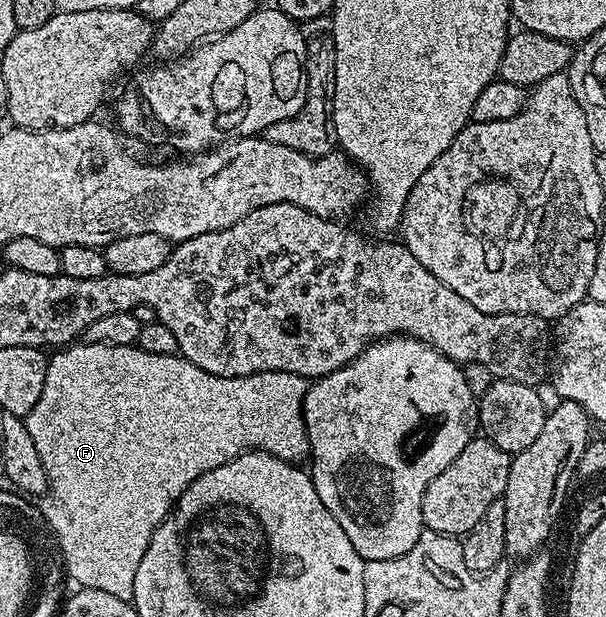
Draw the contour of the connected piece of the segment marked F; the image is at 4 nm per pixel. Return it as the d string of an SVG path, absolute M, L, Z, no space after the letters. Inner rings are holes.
M80 341L57 350L48 361L46 385L42 385L42 397L38 397L38 405L34 405L34 409L30 409L30 413L23 416L23 420L30 438L34 441L34 446L38 449L38 457L42 457L44 475L48 478L47 490L50 495L52 491L52 499L56 502L56 507L43 508L43 516L51 533L53 531L57 541L60 542L59 554L62 556L63 570L67 578L69 580L72 578L80 587L102 589L102 593L131 600L134 593L134 573L138 573L138 561L142 561L142 553L146 553L146 545L150 545L150 537L154 537L154 529L162 525L162 521L170 514L178 497L182 497L184 490L195 479L202 477L202 473L210 473L210 469L226 465L226 461L230 461L243 451L264 451L268 455L289 461L300 461L303 455L305 458L309 454L308 435L304 431L304 395L309 386L309 380L303 375L285 371L267 371L246 377L218 377L206 373L206 369L198 369L198 365L194 365L179 353L170 357L158 357L154 353L146 353L135 345L115 347L109 343Z

